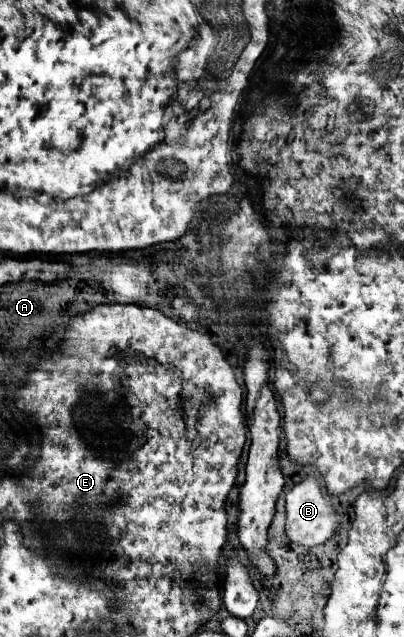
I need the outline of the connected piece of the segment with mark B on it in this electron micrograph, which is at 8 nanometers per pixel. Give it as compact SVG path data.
M306 478L286 492L286 514L288 514L286 536L292 542L308 546L308 548L324 544L328 538L332 538L334 530L340 524L336 508L330 504L330 498L322 494L322 488L320 488L316 478Z

